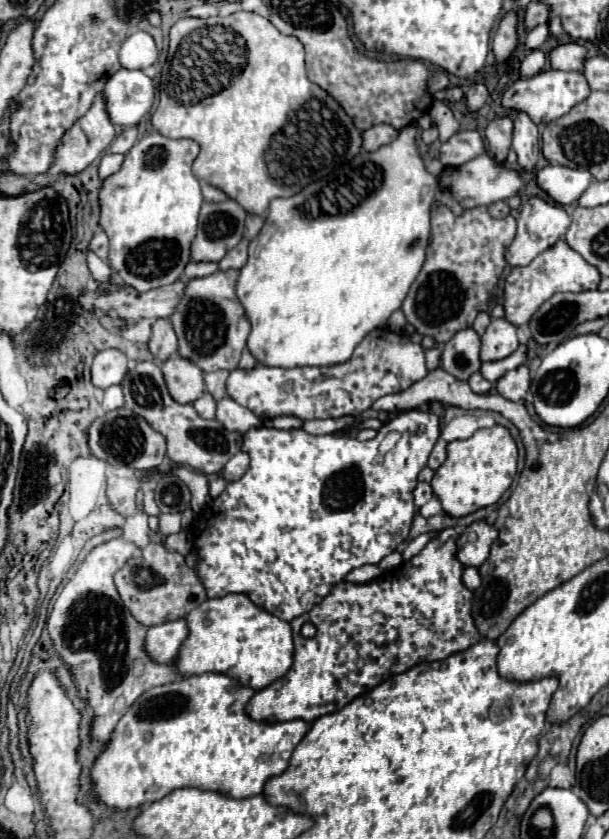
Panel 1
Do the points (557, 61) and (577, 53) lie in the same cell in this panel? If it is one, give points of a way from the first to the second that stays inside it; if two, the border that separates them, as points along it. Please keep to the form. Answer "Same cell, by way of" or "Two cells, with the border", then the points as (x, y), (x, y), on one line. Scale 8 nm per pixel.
Same cell, by way of (568, 59)

